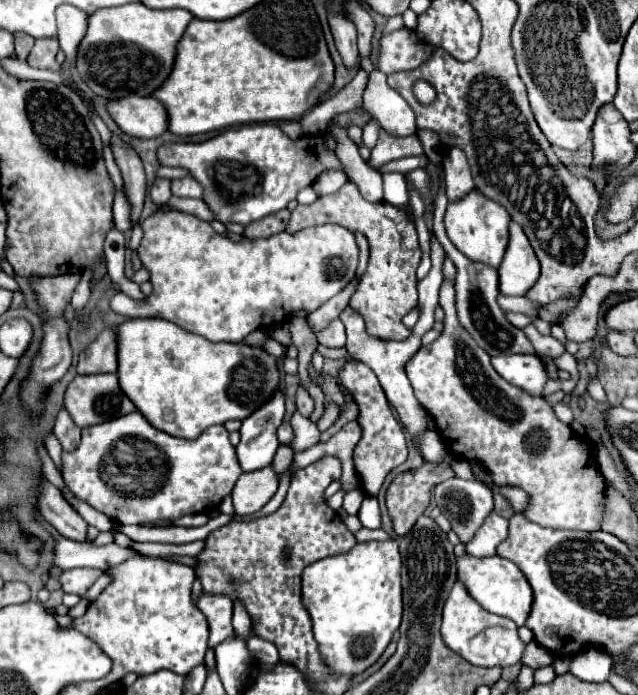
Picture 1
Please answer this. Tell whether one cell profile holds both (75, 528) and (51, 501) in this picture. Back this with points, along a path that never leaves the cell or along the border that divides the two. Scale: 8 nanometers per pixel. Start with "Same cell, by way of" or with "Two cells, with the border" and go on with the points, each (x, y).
Same cell, by way of (67, 511)

